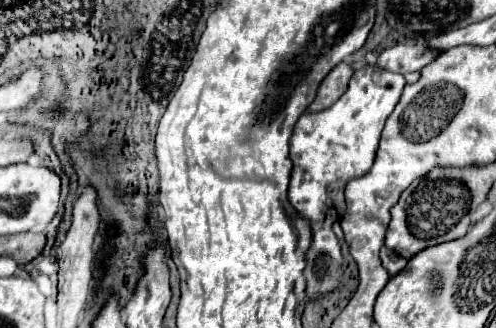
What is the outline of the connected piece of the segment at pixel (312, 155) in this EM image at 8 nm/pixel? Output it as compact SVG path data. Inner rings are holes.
M367 65L355 71L347 91L335 105L317 113L305 111L295 123L291 135L293 171L287 197L297 215L311 223L313 233L311 247L305 255L307 267L303 271L307 281L307 301L317 301L339 289L343 283L345 261L341 255L341 245L331 227L345 215L345 185L355 177L363 177L371 169L383 125L395 109L403 87L403 75L379 71L377 79L377 67Z

